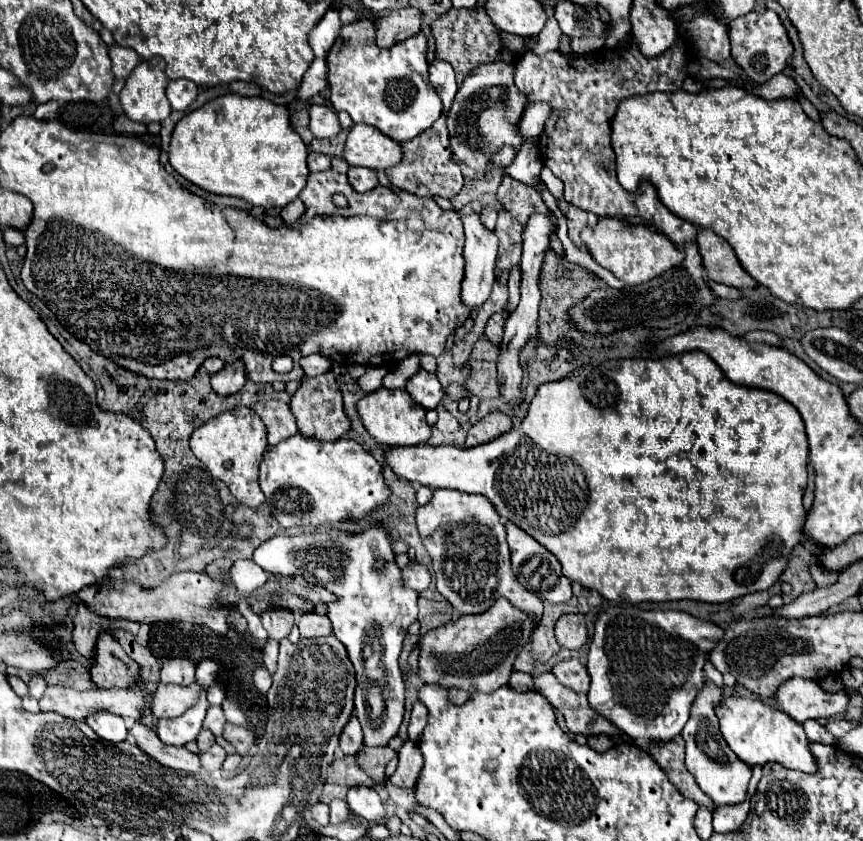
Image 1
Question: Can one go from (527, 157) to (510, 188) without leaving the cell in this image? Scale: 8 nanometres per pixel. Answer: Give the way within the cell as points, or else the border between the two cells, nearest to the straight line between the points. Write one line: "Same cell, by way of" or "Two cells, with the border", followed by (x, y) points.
Two cells, with the border (504, 174), (510, 175), (513, 179), (525, 183), (525, 185), (535, 187), (541, 193), (545, 205), (550, 210)

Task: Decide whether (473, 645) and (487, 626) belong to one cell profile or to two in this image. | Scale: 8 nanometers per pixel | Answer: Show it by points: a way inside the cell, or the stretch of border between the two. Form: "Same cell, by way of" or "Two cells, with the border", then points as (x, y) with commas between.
Same cell, by way of (481, 637)

